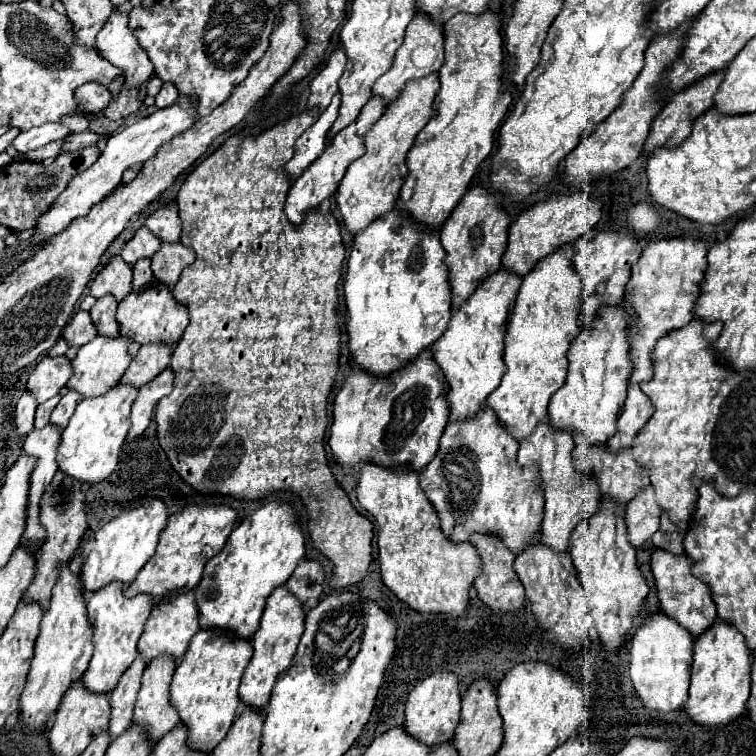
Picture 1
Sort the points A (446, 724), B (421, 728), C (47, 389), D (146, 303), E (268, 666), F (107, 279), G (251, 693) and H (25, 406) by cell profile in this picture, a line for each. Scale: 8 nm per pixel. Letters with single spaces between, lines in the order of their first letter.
A B
C
D
E G
F
H

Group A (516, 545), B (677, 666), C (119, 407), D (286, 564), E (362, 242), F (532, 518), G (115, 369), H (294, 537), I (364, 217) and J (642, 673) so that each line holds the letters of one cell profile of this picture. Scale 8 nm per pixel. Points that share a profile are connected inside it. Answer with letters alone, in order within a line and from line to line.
A F
B J
C
D H
E
G
I

